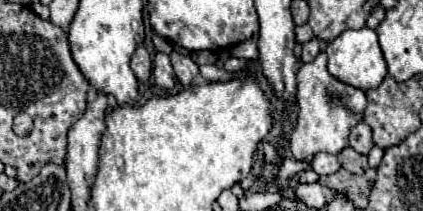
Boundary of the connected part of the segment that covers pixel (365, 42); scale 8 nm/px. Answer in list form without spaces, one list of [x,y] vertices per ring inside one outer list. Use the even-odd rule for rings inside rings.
[[[362,27],[358,31],[348,29],[348,31],[340,33],[334,41],[330,41],[326,45],[326,55],[328,55],[328,71],[330,71],[330,75],[334,75],[342,83],[358,87],[362,91],[378,87],[382,83],[382,79],[386,77],[386,73],[388,73],[382,49],[378,45],[376,31],[370,29],[370,27]]]

